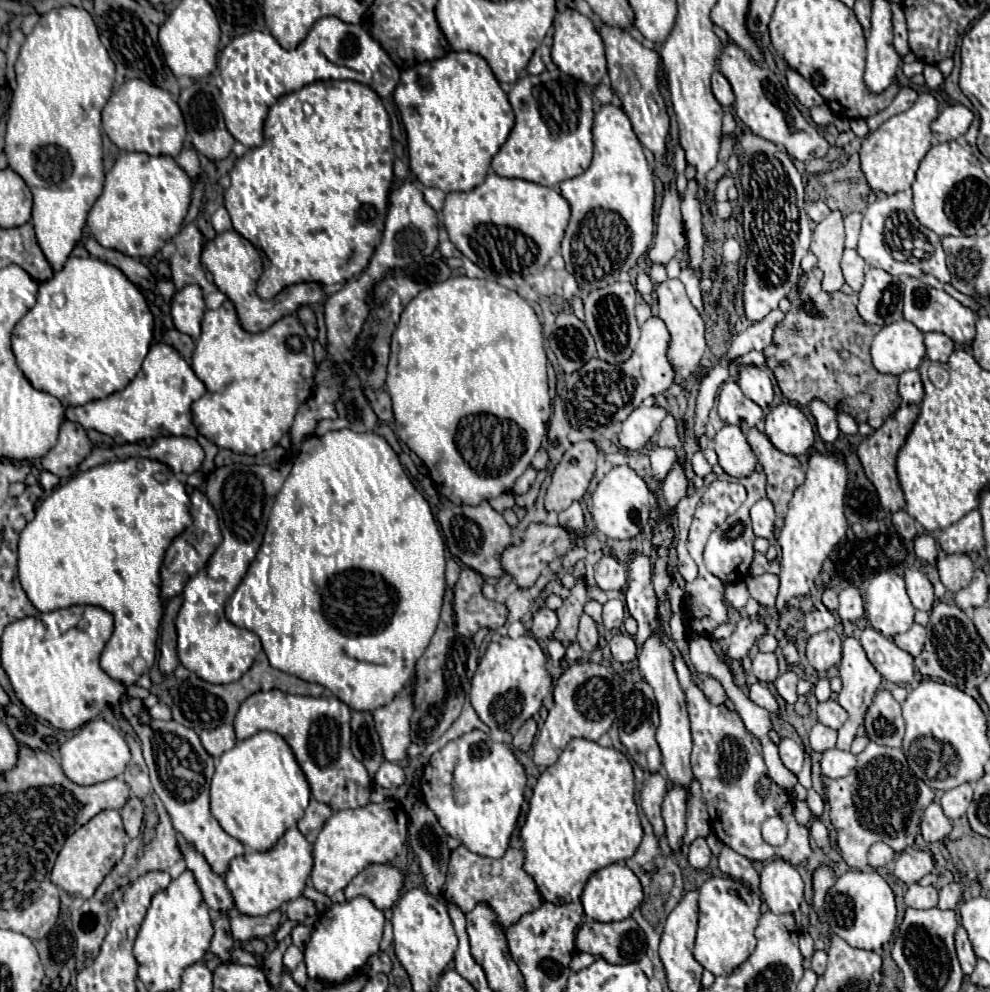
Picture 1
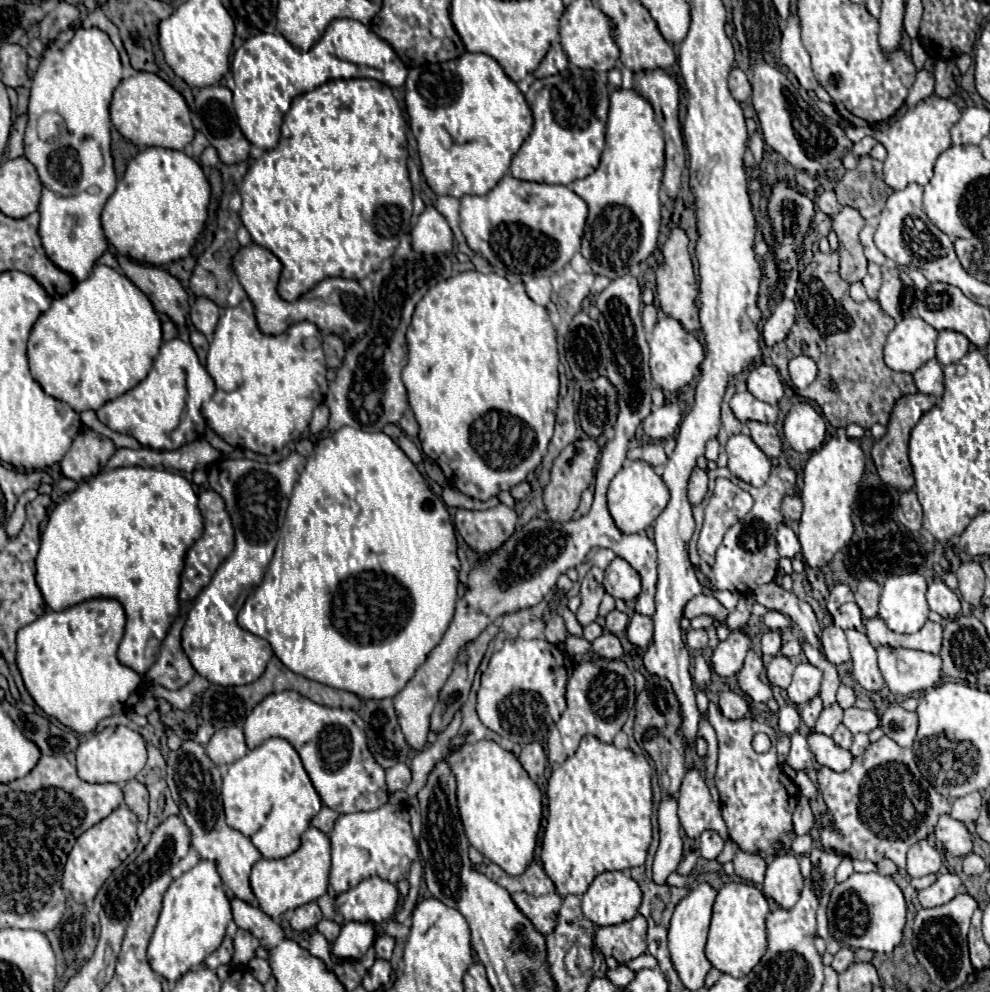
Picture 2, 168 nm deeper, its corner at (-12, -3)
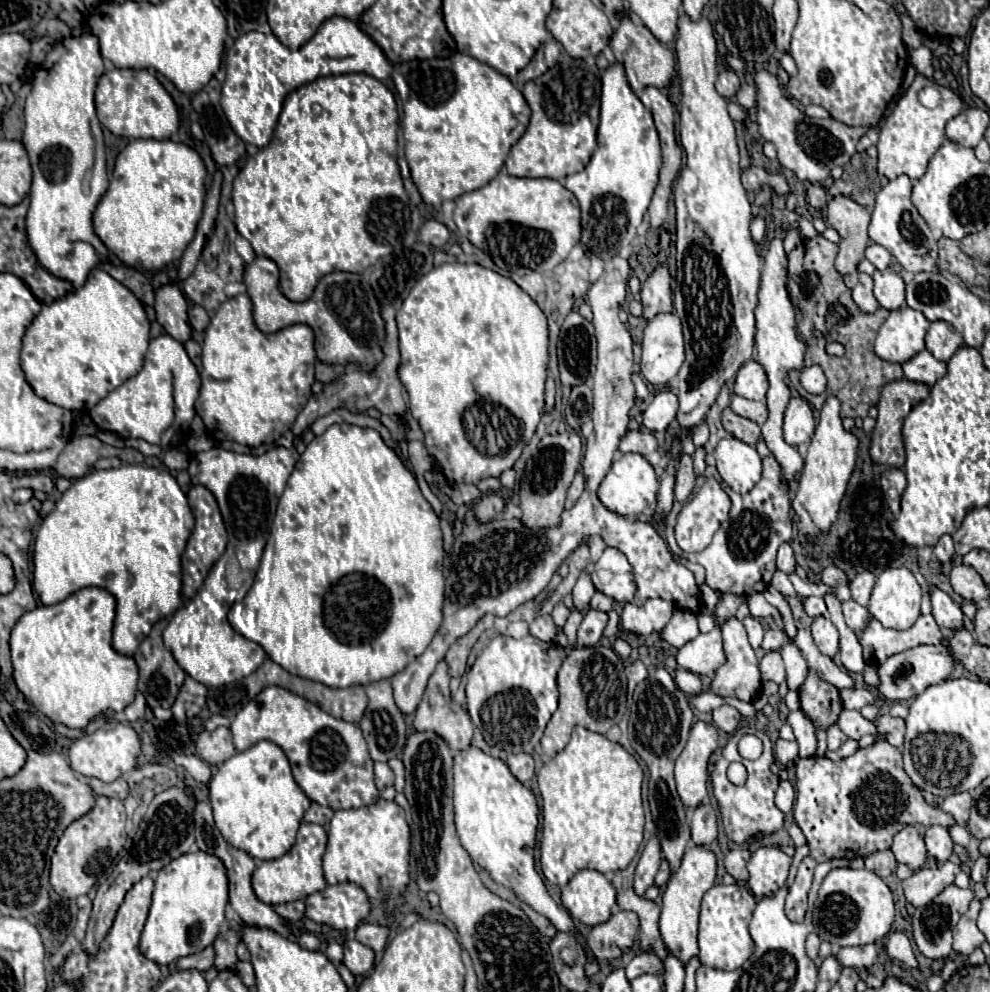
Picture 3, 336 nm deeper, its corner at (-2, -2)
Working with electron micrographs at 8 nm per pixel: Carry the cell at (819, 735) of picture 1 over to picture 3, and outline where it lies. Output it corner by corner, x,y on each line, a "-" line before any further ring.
832,725
832,727
828,729
828,749
830,749
830,751
836,751
846,739
848,739
848,737
840,731
838,725

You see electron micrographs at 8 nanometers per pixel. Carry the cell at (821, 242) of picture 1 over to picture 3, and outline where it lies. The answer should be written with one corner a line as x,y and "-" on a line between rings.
836,195
826,209
828,223
840,233
840,251
836,255
834,267
840,275
854,273
858,263
864,257
864,249
868,247
870,239
866,235
870,213
860,203
852,201
850,197

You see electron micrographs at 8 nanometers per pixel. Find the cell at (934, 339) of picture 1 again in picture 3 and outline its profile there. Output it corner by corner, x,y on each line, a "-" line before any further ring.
934,321
926,333
926,349
940,361
948,361
962,343
962,335
946,321

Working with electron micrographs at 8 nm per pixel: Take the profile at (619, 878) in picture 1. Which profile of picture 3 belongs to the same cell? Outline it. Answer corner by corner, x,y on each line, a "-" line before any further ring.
578,871
566,887
562,887
562,905
572,919
594,927
604,923
616,905
616,889
598,871

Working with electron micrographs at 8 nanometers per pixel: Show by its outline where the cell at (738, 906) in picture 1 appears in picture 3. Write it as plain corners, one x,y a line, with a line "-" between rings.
714,885
704,893
700,909
700,931
698,931
698,945
700,945
698,957
702,965
724,971
742,967
742,963
754,951
754,941
748,933
748,923
752,919
754,907
756,907
754,895
742,885

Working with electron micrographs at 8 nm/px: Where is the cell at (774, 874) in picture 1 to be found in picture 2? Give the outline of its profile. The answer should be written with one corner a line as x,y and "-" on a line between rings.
778,854
766,870
764,896
774,898
782,908
792,908
802,894
804,878
794,854

